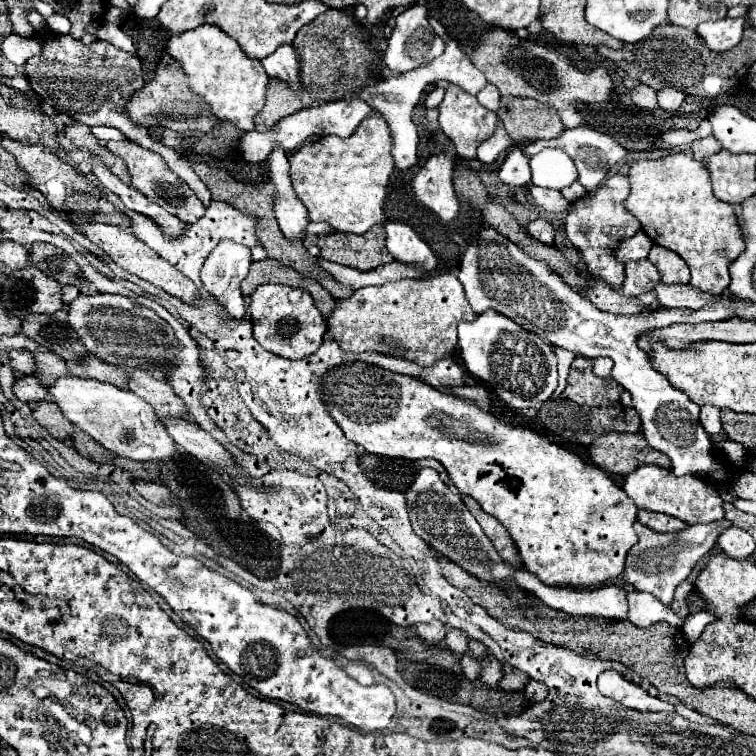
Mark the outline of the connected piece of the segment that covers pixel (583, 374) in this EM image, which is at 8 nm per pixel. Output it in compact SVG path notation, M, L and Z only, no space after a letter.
M578 355L572 361L568 385L560 397L574 401L578 405L608 407L608 405L620 403L622 391L624 391L624 387L620 383L616 383L612 377L604 379L604 377L594 375L592 359Z

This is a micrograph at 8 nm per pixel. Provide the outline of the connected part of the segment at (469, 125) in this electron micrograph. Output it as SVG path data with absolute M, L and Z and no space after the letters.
M448 85L446 87L446 97L440 103L440 127L442 131L452 139L456 153L462 159L474 159L476 157L476 149L482 141L490 139L498 127L498 115L486 107L482 107L478 103L478 99L470 93L466 93L464 89L460 89L458 85Z

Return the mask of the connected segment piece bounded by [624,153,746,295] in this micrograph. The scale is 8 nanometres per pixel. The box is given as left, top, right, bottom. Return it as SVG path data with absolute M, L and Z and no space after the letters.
M674 153L662 159L634 161L628 179L632 191L624 207L640 221L644 233L686 261L692 287L720 295L730 283L728 267L746 249L746 243L734 207L714 197L706 165L690 153Z

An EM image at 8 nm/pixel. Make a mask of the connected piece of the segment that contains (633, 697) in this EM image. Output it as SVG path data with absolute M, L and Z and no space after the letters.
M604 671L598 677L598 689L602 695L618 701L620 705L636 711L674 711L674 705L658 697L650 697L640 685L626 681L616 671Z

